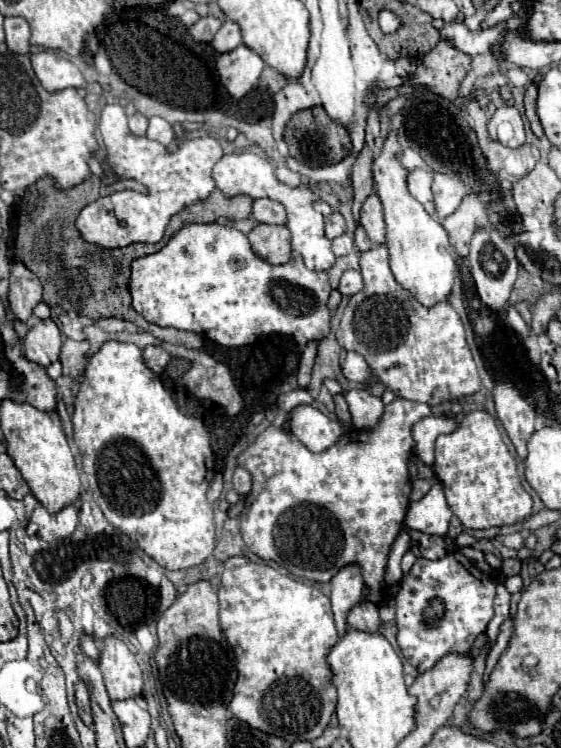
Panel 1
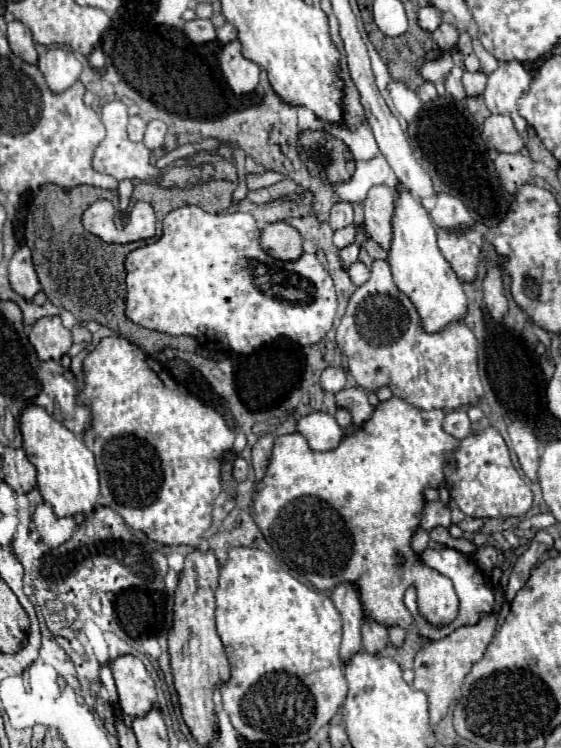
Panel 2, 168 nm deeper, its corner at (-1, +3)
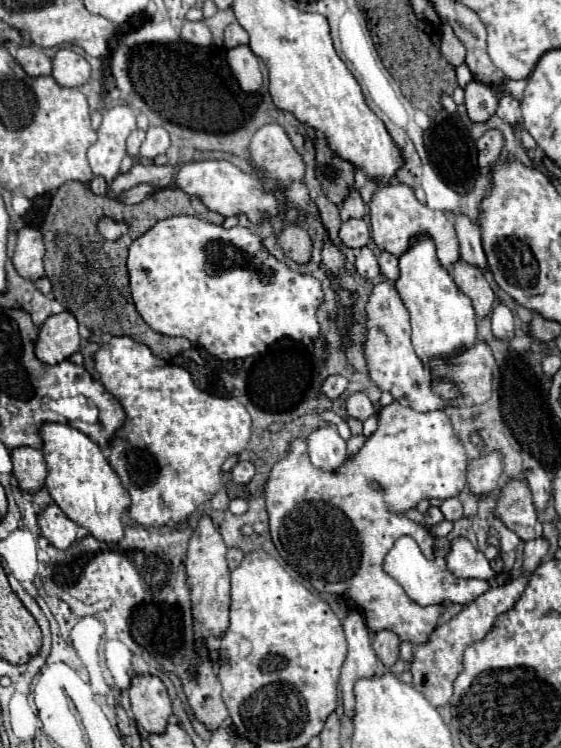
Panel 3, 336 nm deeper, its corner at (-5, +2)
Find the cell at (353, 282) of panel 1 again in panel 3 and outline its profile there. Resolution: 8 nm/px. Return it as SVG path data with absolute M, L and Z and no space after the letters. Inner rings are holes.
M362 247L360 255L356 257L356 271L364 277L364 279L374 279L380 273L378 267L378 255L370 249L370 247Z

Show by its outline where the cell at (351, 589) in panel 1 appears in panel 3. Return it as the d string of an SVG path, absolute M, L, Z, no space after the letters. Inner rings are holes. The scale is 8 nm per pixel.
M350 611L344 619L344 633L348 641L348 655L340 673L340 689L344 699L344 719L354 717L354 683L376 675L376 653L370 643L370 631L358 611Z

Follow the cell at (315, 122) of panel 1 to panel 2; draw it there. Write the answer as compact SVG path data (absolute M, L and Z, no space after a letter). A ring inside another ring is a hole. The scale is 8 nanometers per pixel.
M304 130L298 136L300 158L328 182L344 182L354 172L354 158L348 146L326 134L326 130Z

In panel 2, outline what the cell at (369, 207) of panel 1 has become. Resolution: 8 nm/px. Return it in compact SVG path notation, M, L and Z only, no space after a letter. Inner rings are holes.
M374 186L364 200L364 224L368 236L376 240L384 250L390 248L392 240L392 214L394 214L396 190L388 186Z

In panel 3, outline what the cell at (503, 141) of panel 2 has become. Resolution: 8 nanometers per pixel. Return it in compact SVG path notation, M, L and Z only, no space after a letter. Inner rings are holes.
M490 129L486 131L478 141L476 141L476 149L478 149L478 167L484 169L492 163L498 161L498 155L502 151L502 133L498 129Z

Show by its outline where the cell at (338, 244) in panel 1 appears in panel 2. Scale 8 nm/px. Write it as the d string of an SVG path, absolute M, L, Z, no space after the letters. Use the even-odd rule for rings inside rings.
M346 226L342 230L336 230L334 232L334 246L336 248L346 248L354 242L354 236L356 236L356 226Z

